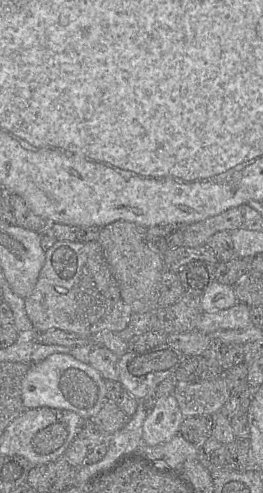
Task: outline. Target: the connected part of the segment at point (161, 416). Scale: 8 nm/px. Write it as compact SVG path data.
M173 395L157 399L155 407L143 422L142 443L157 446L169 442L178 435L183 420Z

